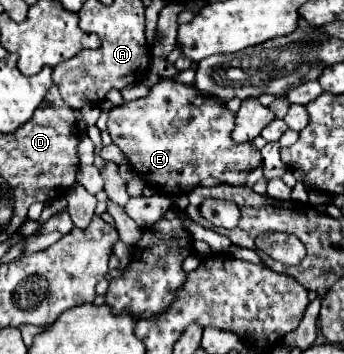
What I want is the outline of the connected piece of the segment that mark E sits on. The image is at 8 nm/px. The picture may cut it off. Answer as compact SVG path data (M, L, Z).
M160 80L148 96L116 106L108 118L112 142L126 154L132 170L154 186L156 192L176 196L190 192L206 178L216 178L232 186L244 186L248 174L262 162L260 150L250 142L238 144L230 138L236 114L218 98L198 94L194 86Z

